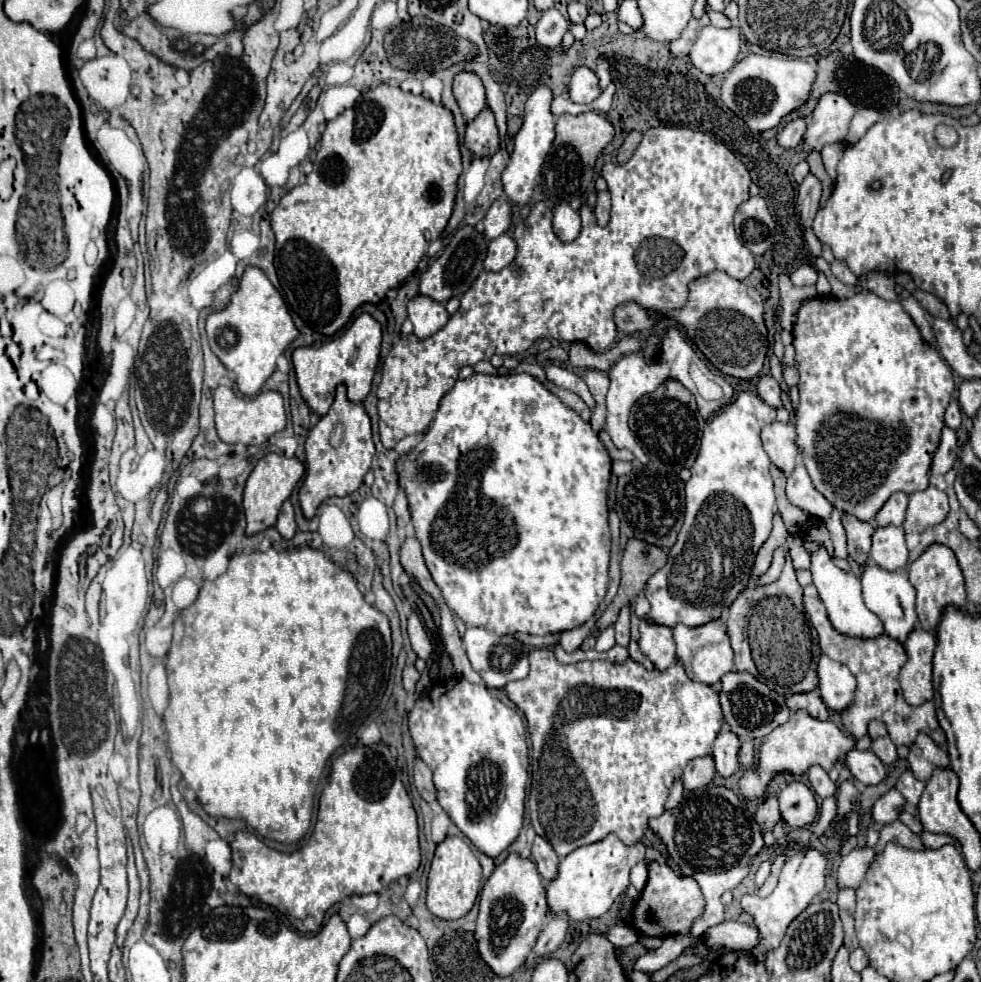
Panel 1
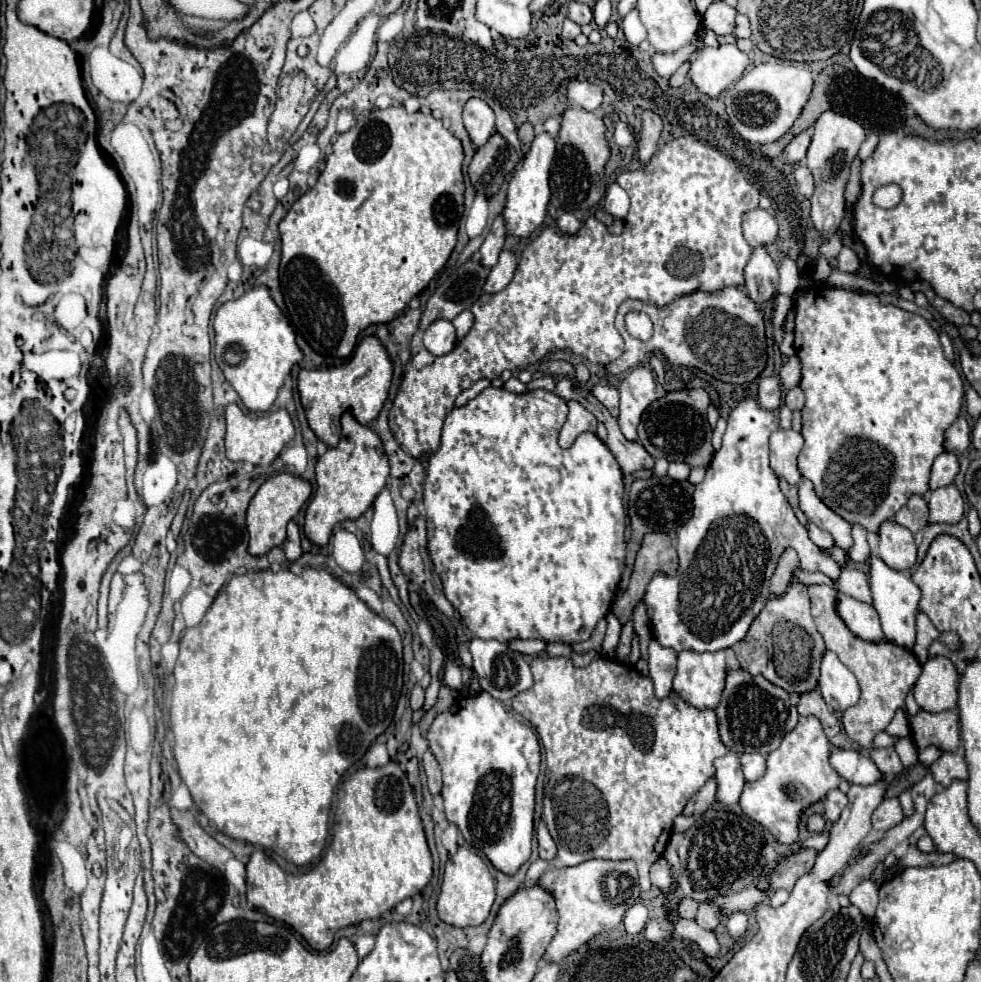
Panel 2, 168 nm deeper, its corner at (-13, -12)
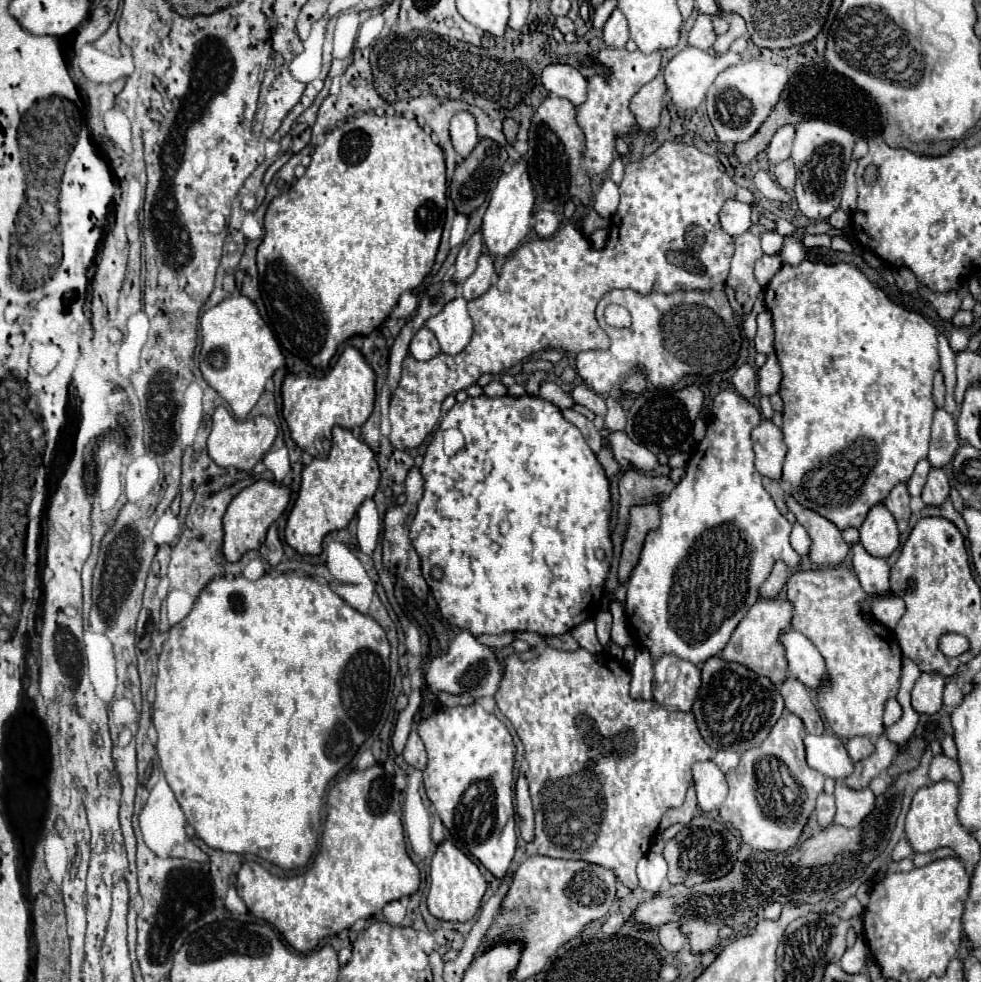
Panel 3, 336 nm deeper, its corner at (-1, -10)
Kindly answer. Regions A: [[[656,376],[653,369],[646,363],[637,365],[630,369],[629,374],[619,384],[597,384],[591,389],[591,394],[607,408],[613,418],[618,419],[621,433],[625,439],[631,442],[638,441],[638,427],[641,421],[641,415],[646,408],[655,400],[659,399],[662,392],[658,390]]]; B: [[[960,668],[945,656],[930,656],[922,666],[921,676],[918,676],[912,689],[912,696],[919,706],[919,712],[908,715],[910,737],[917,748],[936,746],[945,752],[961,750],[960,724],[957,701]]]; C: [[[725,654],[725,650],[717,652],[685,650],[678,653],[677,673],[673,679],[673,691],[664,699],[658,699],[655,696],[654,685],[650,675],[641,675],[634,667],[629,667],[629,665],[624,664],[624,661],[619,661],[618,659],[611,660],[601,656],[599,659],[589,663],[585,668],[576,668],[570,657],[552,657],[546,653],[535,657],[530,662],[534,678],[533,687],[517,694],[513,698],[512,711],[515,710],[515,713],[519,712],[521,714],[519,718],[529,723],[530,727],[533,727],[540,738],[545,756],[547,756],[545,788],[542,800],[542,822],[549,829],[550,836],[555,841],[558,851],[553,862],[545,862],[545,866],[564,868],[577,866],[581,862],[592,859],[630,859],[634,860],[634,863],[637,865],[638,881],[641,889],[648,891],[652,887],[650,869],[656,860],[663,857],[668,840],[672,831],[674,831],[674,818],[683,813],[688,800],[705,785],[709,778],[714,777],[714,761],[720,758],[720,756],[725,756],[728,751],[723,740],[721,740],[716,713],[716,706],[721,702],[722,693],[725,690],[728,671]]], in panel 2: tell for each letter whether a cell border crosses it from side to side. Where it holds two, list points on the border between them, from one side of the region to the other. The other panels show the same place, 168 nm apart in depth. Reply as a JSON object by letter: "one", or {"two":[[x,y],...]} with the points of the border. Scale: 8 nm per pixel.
{"A":{"two":[[617,385],[619,394],[618,418]]},"B":{"two":[[920,709],[930,713],[951,708],[955,709]]},"C":{"two":[[671,691],[674,691],[695,707],[712,707],[715,709]]}}

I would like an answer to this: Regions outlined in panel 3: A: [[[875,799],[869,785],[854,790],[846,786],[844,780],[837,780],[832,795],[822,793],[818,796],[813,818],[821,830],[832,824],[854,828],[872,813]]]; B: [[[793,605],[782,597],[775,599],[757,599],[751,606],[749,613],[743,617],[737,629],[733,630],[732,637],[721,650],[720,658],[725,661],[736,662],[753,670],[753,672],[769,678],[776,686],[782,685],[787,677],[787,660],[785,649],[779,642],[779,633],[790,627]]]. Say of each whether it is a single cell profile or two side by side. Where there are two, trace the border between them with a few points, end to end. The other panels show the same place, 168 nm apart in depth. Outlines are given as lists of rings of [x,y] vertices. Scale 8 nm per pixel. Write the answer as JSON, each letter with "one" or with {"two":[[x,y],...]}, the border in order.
{"A":{"two":[[832,794],[835,802],[834,823]]},"B":"one"}

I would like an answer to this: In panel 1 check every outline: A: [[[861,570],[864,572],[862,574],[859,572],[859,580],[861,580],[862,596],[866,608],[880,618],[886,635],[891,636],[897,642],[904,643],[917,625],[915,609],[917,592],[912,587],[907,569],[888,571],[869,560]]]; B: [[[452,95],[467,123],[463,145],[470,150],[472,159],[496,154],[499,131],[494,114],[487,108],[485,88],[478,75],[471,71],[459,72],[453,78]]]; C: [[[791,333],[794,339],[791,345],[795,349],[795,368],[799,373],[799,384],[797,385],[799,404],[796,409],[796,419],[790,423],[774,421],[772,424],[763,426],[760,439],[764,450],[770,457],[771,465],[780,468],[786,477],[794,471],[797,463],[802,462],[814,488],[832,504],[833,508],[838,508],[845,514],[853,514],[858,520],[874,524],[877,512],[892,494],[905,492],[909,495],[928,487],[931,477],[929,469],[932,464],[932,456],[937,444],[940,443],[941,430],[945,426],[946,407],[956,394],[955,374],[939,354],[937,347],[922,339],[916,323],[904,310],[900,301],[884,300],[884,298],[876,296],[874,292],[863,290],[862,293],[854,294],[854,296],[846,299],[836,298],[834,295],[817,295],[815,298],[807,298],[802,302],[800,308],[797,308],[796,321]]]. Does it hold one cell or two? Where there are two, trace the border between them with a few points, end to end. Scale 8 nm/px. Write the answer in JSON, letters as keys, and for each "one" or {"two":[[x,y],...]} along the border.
{"A":"one","B":{"two":[[486,108],[476,116],[467,123]]},"C":{"two":[[793,421],[795,445],[800,453],[800,461]]}}

